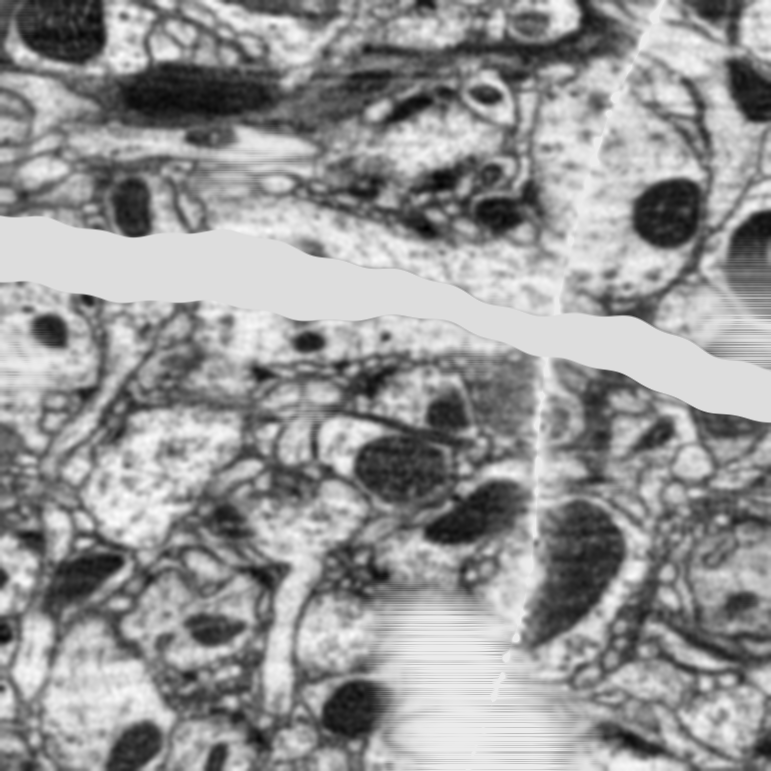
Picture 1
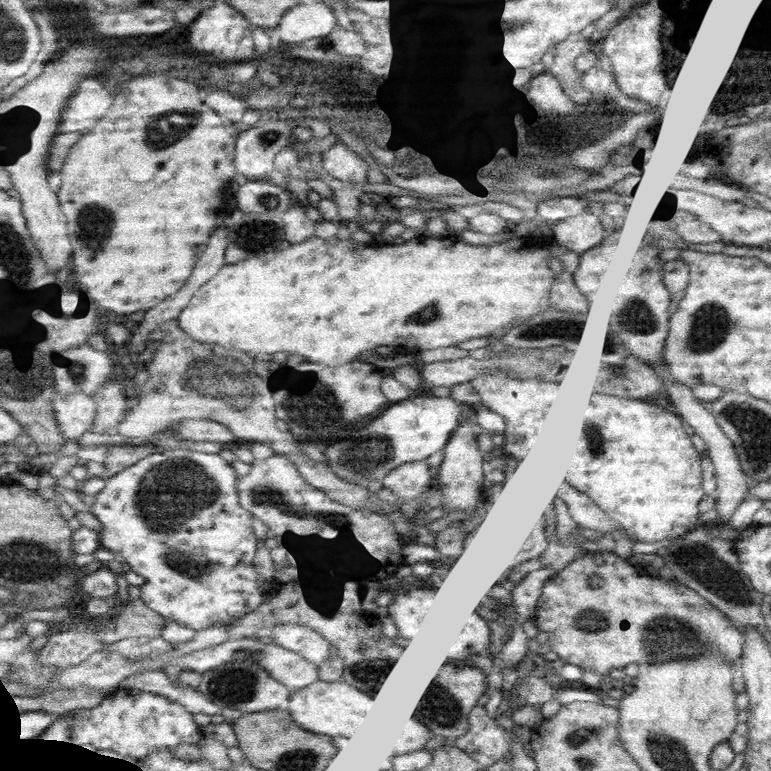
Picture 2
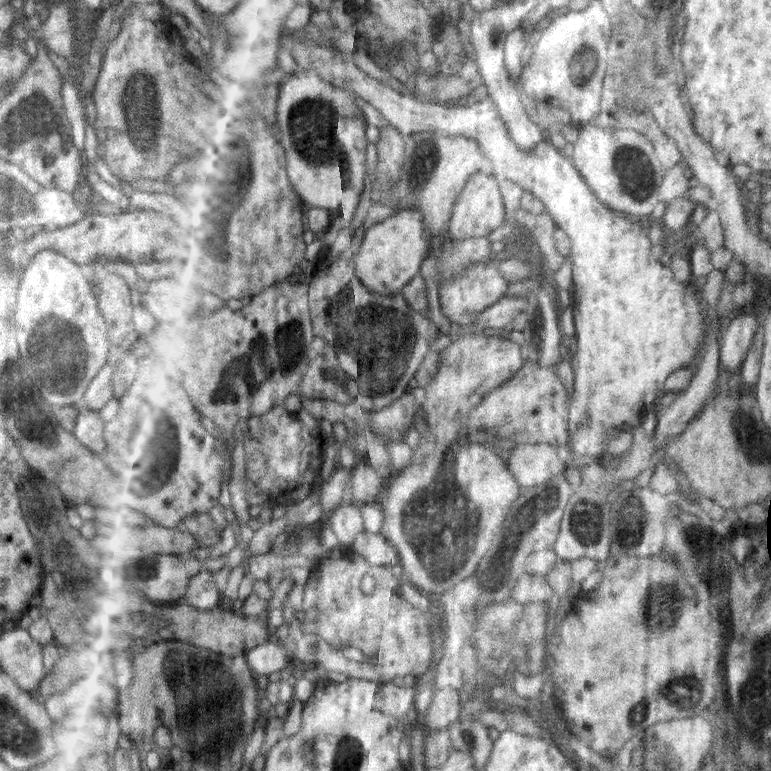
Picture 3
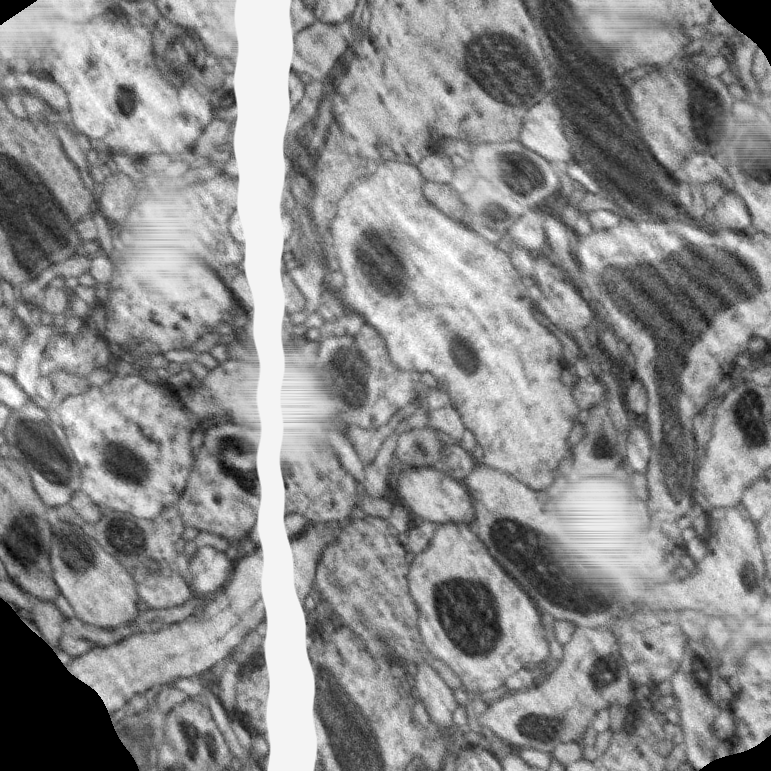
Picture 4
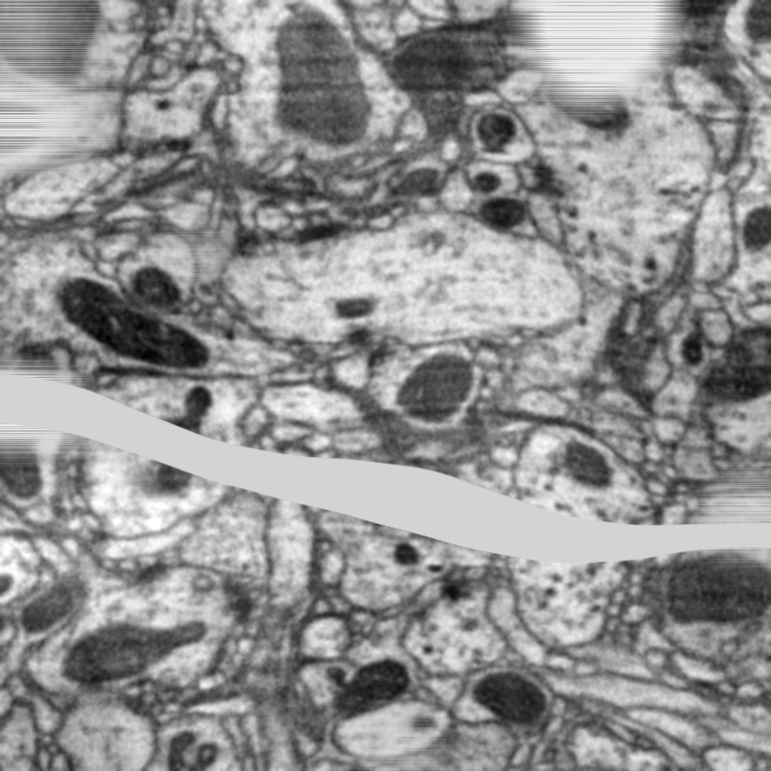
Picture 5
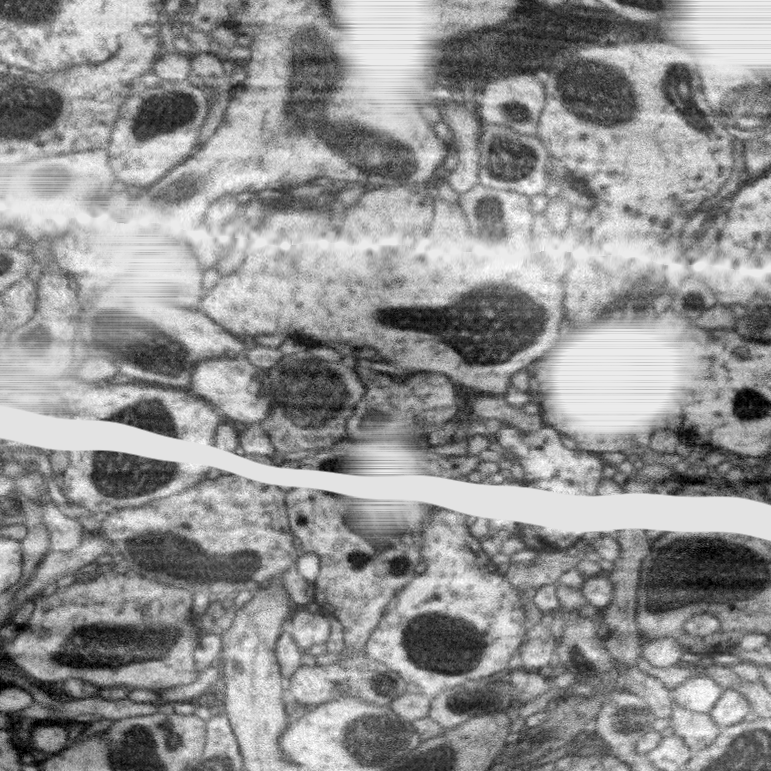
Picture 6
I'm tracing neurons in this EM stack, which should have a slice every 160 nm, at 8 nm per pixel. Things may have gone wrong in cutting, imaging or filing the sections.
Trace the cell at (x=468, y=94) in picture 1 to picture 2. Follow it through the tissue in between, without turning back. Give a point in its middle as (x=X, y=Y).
(x=255, y=155)

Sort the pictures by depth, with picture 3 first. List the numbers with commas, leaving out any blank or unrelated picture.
3, 6, 4, 5, 2, 1

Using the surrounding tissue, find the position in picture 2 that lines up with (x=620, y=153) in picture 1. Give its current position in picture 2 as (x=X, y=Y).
(x=141, y=168)

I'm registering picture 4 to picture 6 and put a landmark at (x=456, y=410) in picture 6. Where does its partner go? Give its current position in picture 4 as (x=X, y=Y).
(x=328, y=335)

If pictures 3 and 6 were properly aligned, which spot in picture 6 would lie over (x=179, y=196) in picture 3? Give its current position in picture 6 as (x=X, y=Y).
(x=205, y=612)

